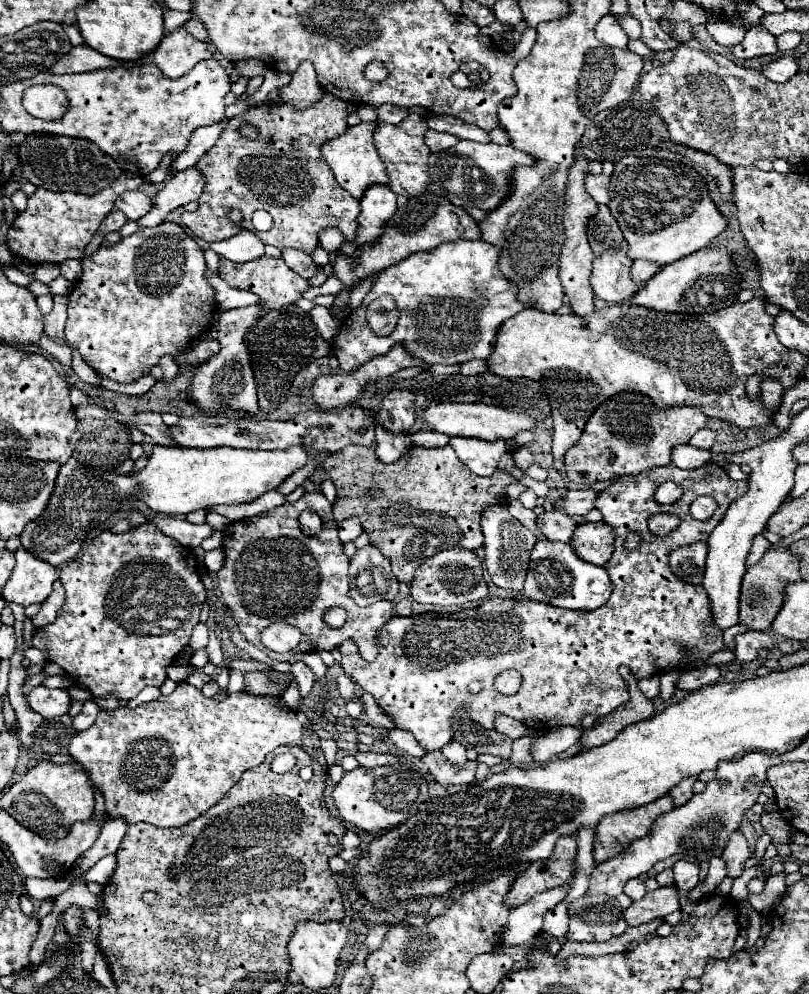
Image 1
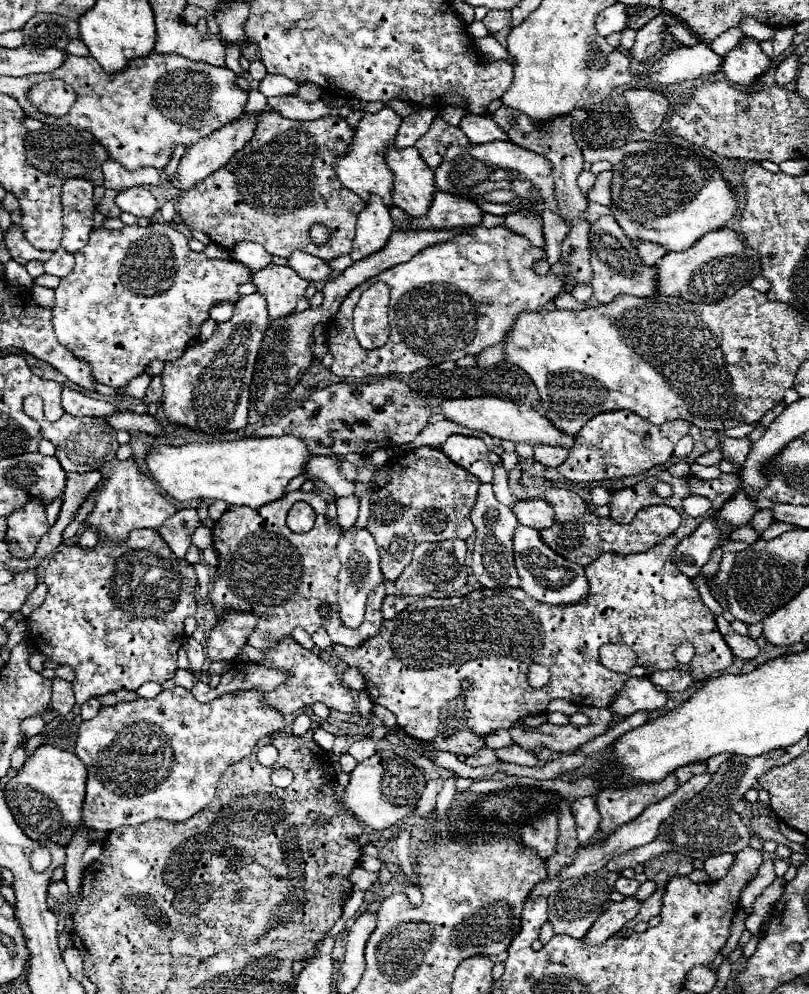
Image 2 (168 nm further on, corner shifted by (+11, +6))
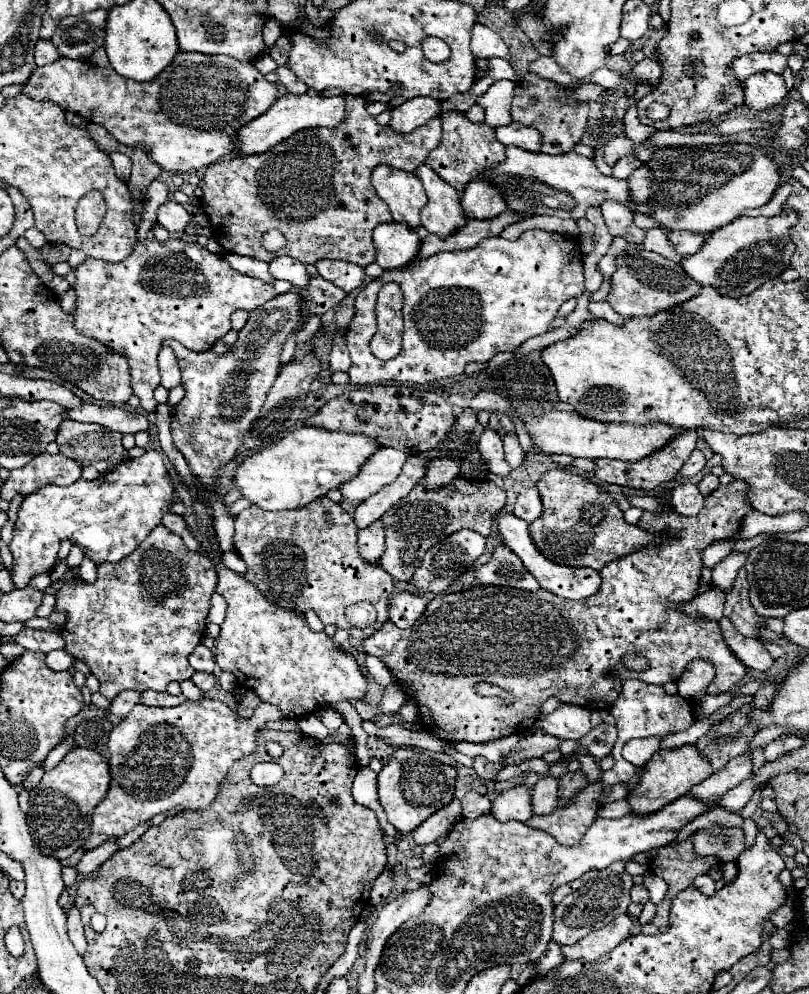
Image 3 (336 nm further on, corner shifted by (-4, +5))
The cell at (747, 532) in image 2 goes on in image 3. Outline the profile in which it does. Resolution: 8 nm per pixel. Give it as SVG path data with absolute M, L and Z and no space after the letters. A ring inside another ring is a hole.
M733 552L731 556L727 556L727 560L721 560L715 568L713 568L713 586L719 588L721 592L729 592L731 584L735 582L735 576L737 576L737 570L745 564L747 556L745 554L739 554L739 552Z

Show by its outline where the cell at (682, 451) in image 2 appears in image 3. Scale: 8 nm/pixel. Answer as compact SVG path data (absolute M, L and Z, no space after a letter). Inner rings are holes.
M695 450L695 452L689 456L689 460L685 462L685 466L681 468L679 474L681 474L683 478L689 478L689 476L699 474L703 468L705 468L705 456L701 454L701 450Z

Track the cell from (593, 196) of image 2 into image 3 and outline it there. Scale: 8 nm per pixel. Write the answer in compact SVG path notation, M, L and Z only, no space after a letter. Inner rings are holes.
M647 164L639 166L627 182L631 188L631 200L633 202L645 202L647 198L651 198L651 172L649 172Z

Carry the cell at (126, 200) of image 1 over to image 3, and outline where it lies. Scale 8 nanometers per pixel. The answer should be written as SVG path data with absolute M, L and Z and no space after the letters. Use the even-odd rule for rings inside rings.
M165 202L157 210L157 222L169 232L183 232L185 226L189 224L189 220L191 220L189 210L185 210L177 202Z

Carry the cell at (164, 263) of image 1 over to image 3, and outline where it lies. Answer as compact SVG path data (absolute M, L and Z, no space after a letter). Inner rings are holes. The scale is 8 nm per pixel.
M185 240L137 242L133 252L117 264L87 258L77 266L75 276L75 328L127 356L133 394L147 412L157 410L153 390L161 384L157 354L165 338L173 338L195 352L211 350L229 332L235 310L253 312L277 296L271 284L239 274L223 256Z

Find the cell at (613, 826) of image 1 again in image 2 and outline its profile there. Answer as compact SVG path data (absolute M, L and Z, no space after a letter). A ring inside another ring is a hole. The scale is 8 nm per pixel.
M668 775L658 783L640 783L630 787L612 785L608 789L602 789L596 795L596 807L602 815L600 829L598 829L600 835L608 837L624 823L630 823L632 819L636 819L636 815L642 815L646 807L656 803L656 795L658 799L664 799L668 793L676 789L678 789L676 777L672 775Z

